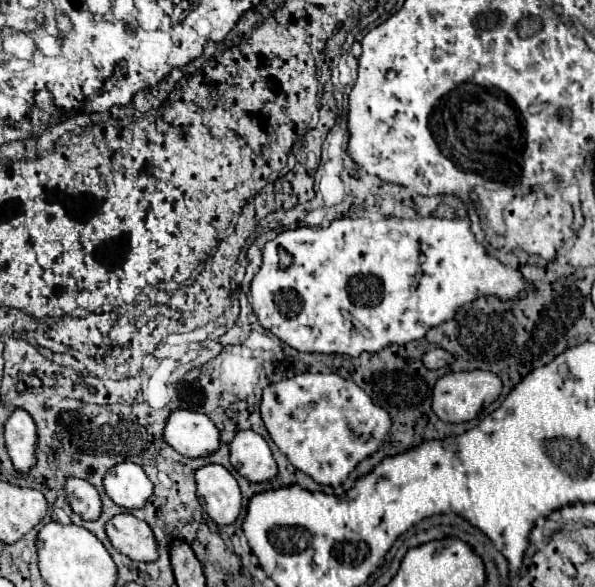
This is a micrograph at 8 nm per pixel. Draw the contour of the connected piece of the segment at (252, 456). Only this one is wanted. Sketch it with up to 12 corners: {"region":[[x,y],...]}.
{"region":[[252,429],[230,441],[230,463],[248,481],[276,477],[268,443]]}

